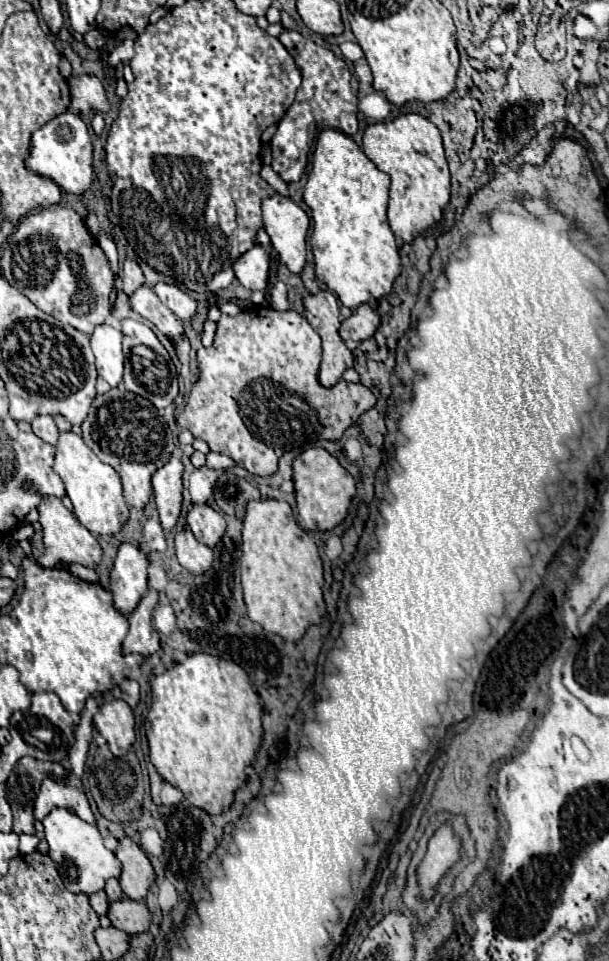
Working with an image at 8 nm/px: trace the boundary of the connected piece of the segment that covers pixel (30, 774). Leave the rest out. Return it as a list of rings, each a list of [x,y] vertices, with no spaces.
[[[25,757],[9,775],[5,795],[13,811],[13,833],[35,835],[33,803],[47,775],[53,775],[55,779],[65,779],[69,771],[61,763],[45,763],[33,757]]]

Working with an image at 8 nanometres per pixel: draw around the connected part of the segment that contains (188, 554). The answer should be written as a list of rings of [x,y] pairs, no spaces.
[[[189,527],[175,535],[175,549],[179,563],[193,575],[205,573],[213,563],[213,551],[199,543],[189,531]]]

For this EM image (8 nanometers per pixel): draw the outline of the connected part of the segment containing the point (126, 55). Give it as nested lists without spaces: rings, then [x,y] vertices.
[[[123,41],[115,51],[110,53],[107,63],[111,67],[116,67],[119,63],[129,63],[133,59],[133,41]]]

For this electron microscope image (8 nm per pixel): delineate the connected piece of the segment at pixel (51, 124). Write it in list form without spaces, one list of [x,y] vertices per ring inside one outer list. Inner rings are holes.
[[[65,111],[47,121],[33,133],[25,163],[33,173],[55,181],[67,195],[83,195],[85,191],[89,191],[93,183],[93,145],[83,119],[77,113]]]

